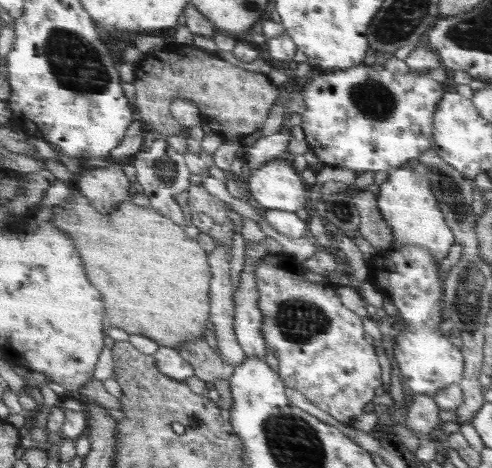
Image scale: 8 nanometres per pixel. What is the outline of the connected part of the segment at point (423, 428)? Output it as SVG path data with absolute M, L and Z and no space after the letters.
M416 395L406 414L406 428L411 432L432 434L438 427L440 412L433 398Z

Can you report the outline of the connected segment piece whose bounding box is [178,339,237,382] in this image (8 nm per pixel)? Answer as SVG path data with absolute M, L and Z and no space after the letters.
M206 339L188 342L178 348L178 353L197 368L196 375L204 382L230 380L237 369L233 364L223 360L222 355L212 349Z

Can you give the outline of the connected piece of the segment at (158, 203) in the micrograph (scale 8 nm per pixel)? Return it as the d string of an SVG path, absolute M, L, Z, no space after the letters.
M156 139L149 152L142 150L133 161L139 170L139 183L143 186L144 193L150 198L149 206L175 220L178 224L186 226L186 212L176 198L182 192L189 192L198 182L196 175L187 163L186 155L178 152L167 139Z

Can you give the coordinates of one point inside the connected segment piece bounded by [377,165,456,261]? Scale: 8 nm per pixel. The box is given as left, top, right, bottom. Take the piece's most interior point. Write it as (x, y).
(406, 201)

